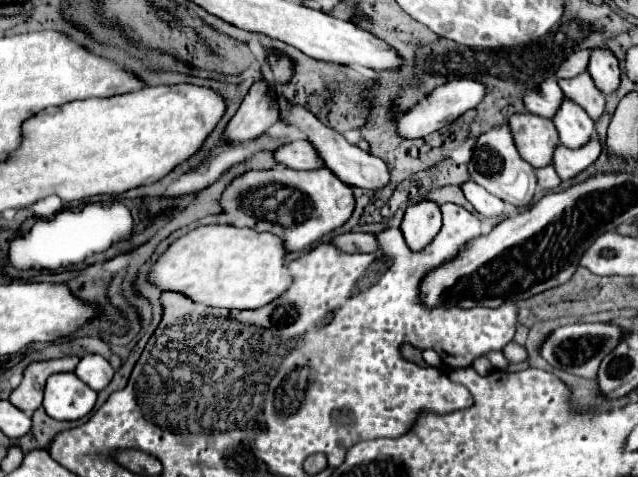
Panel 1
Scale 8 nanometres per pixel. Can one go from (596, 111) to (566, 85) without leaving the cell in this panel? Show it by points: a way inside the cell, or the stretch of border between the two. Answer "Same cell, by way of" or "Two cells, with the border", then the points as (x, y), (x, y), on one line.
Same cell, by way of (569, 90)

